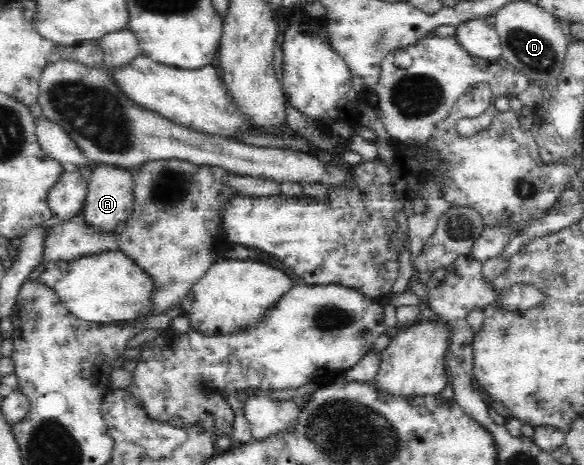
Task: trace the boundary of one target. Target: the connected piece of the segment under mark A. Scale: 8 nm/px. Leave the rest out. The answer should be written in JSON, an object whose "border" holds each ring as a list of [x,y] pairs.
{"border":[[[101,163],[91,172],[91,180],[88,181],[88,190],[84,205],[82,206],[84,222],[108,231],[119,229],[123,222],[129,218],[134,208],[134,174],[131,168],[119,167],[119,165]]]}

